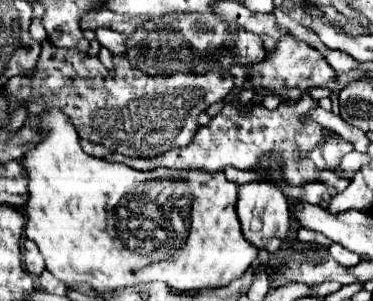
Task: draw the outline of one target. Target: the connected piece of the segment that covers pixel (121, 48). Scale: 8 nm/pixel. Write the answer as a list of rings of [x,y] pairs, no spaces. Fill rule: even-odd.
[[[97,29],[95,35],[97,35],[99,45],[107,47],[113,55],[127,55],[129,53],[127,41],[125,41],[125,37],[121,33],[111,31],[111,29]]]

